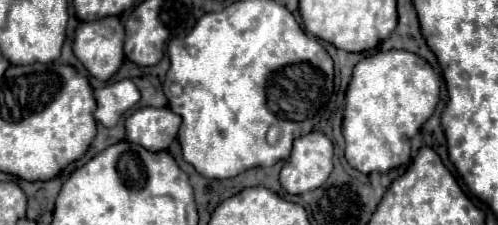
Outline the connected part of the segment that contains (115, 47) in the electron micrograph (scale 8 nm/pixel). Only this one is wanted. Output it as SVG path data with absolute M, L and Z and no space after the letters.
M117 16L83 22L75 30L73 54L97 80L109 80L123 64L123 24Z

